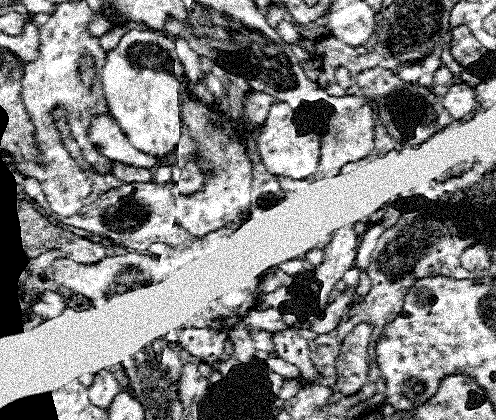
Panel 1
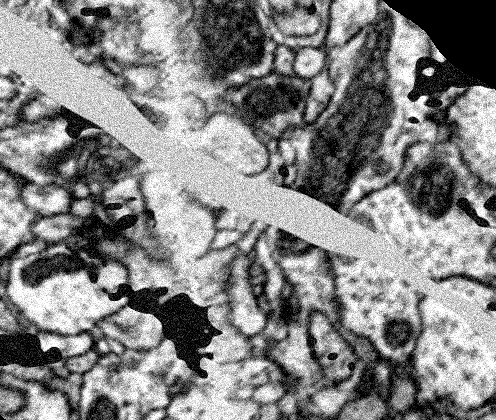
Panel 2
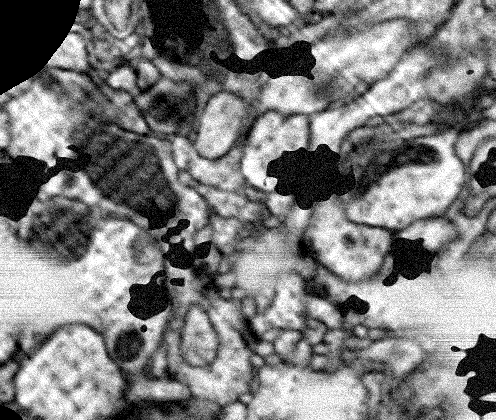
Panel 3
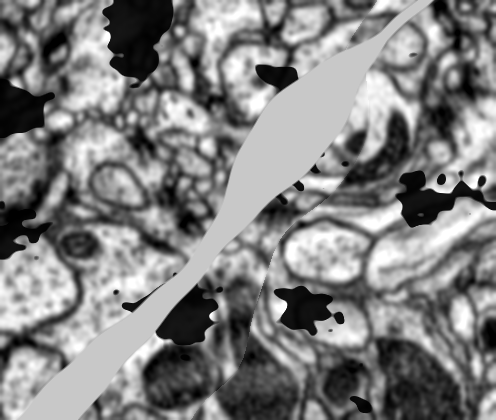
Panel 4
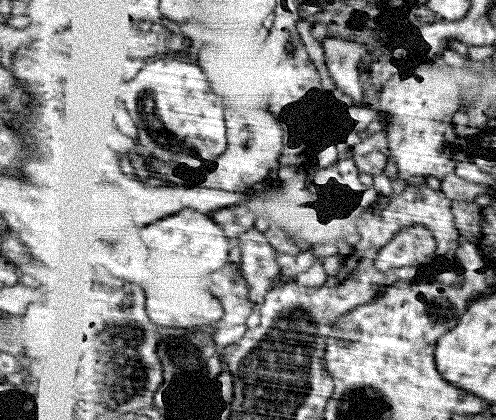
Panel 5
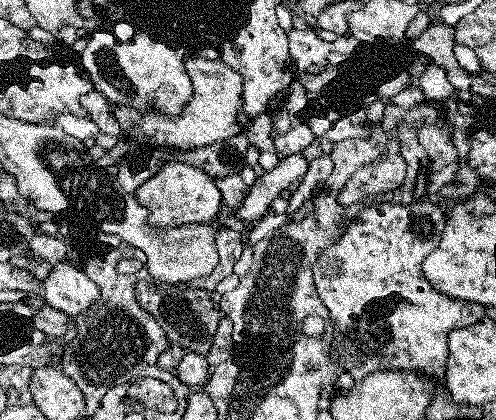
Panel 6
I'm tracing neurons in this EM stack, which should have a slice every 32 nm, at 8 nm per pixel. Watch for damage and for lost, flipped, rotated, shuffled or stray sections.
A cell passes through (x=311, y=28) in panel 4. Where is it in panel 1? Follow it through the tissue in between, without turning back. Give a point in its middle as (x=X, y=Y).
(x=113, y=143)

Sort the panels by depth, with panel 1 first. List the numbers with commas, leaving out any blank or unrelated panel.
1, 6, 2, 5, 3, 4

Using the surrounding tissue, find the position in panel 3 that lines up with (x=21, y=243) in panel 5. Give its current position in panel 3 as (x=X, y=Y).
(x=351, y=27)

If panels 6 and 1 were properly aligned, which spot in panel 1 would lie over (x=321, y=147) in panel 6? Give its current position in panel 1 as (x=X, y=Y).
(x=307, y=329)

